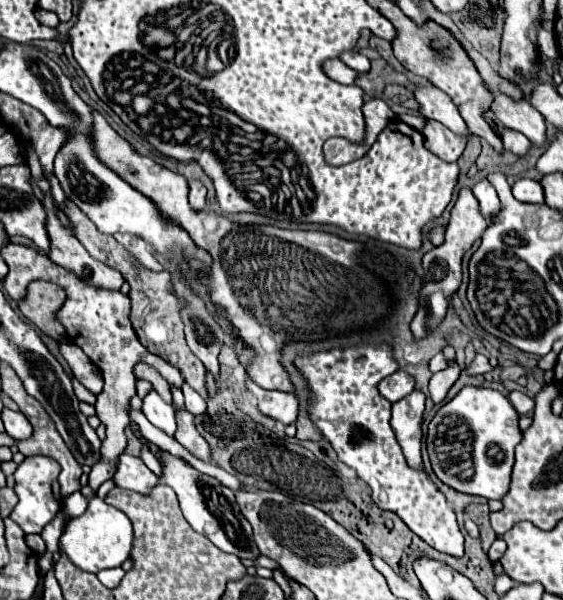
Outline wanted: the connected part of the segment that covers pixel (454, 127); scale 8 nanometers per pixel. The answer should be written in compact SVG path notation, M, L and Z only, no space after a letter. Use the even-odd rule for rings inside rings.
M414 87L414 95L416 95L416 99L420 103L422 117L408 117L408 120L402 119L404 123L420 132L426 119L436 119L442 125L446 125L452 133L456 133L460 137L470 137L464 119L460 117L456 105L450 101L450 97L446 93L442 93L436 87L426 87L426 89L424 87Z

